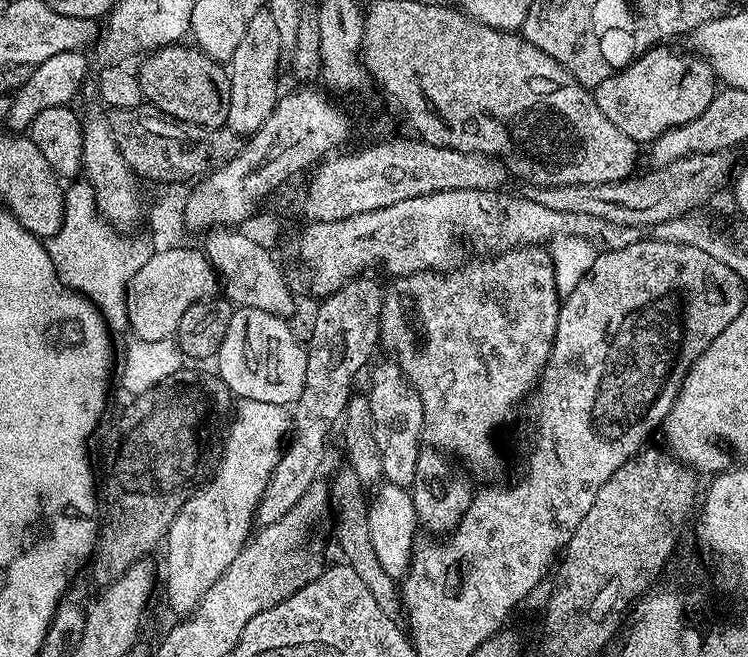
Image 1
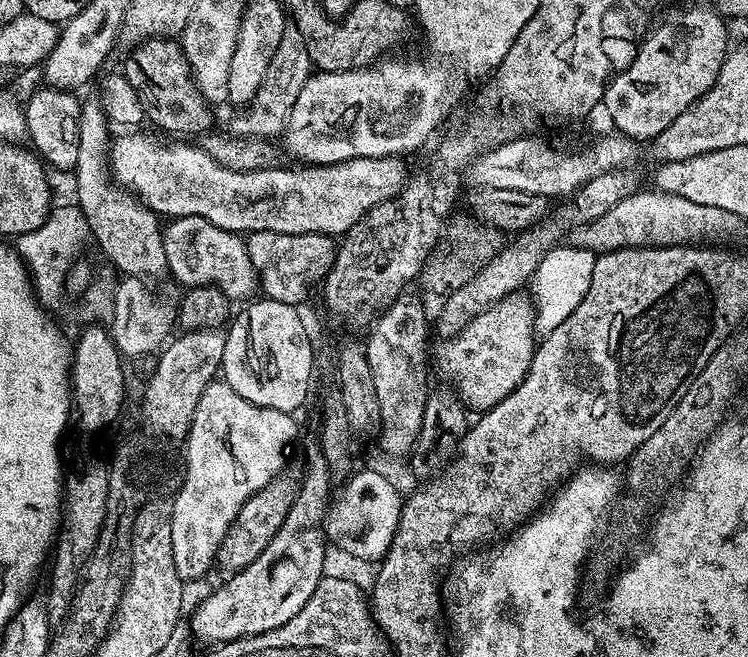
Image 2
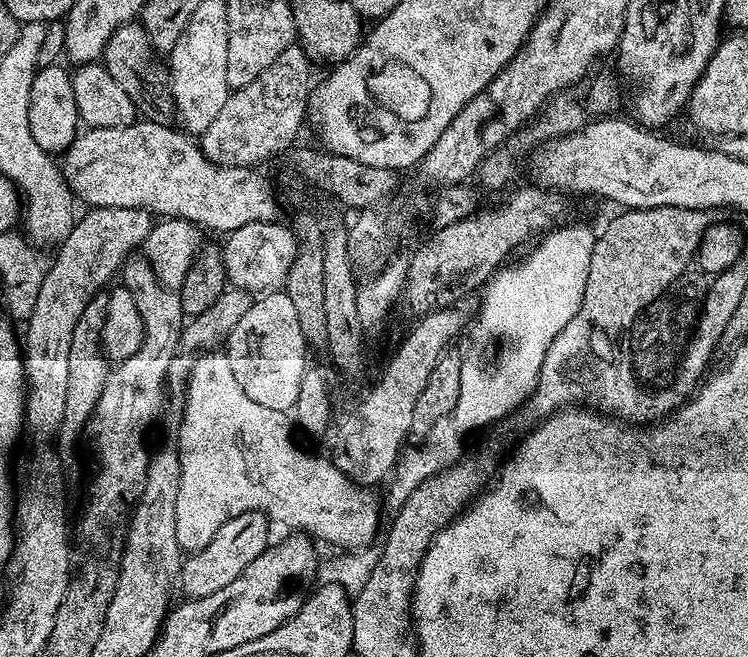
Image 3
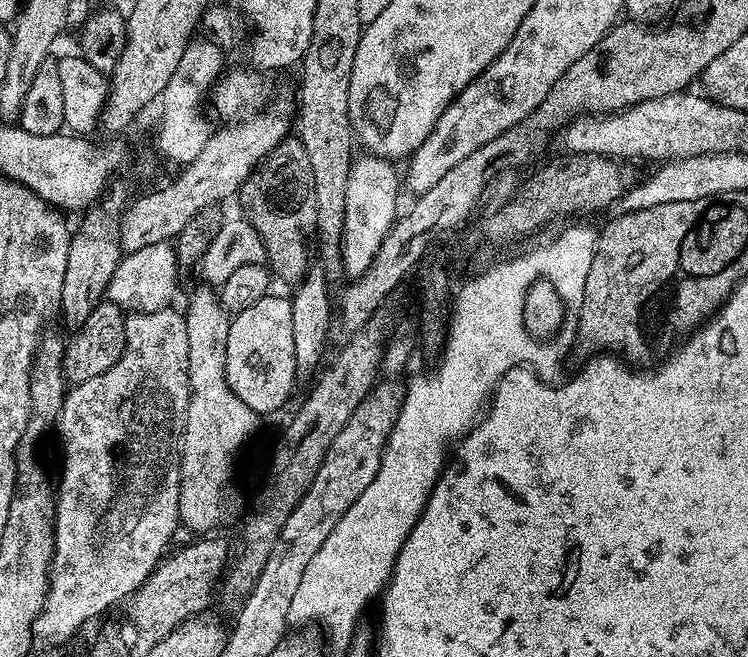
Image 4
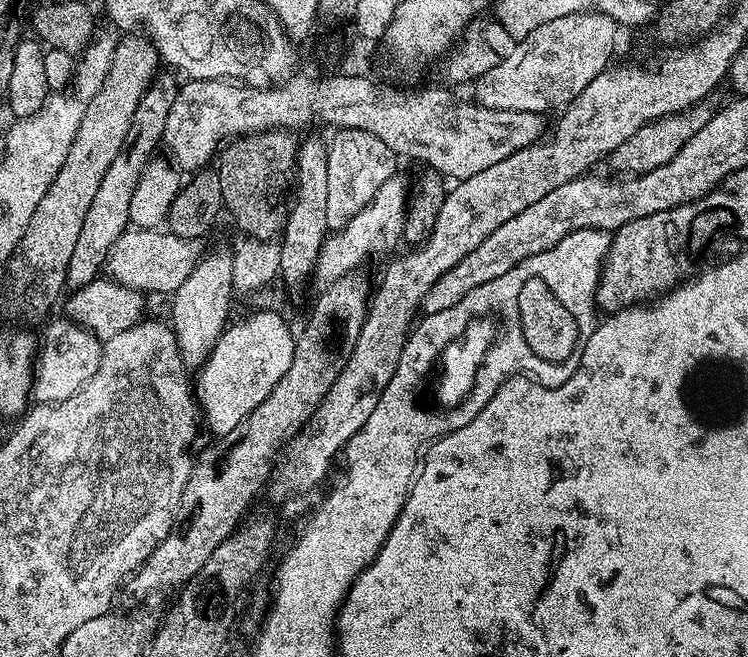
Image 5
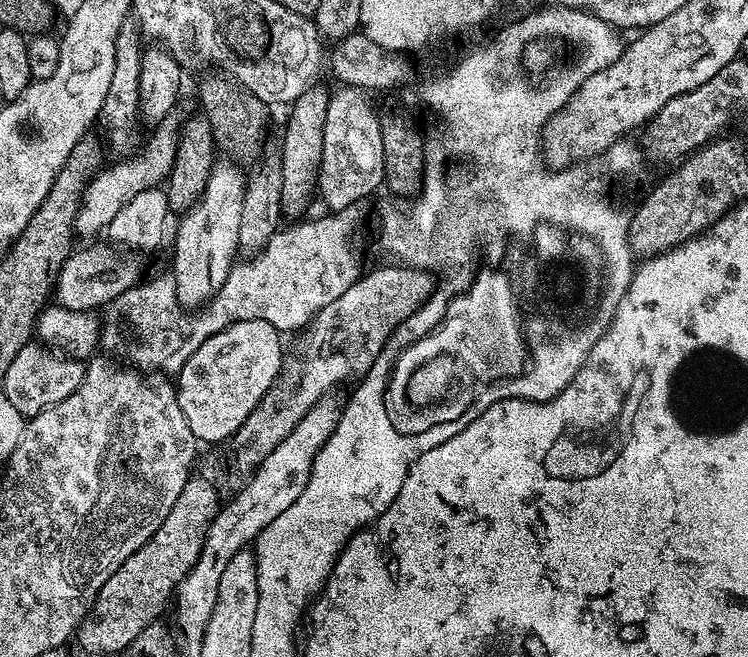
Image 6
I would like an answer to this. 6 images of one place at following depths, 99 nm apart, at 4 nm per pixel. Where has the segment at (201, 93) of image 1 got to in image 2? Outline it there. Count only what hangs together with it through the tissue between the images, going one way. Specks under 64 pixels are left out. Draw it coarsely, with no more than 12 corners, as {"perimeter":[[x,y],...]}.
{"perimeter":[[175,39],[143,40],[122,75],[149,125],[192,138],[212,128]]}

